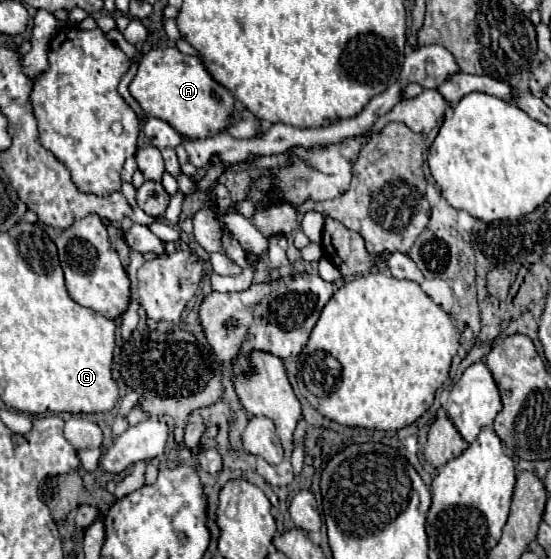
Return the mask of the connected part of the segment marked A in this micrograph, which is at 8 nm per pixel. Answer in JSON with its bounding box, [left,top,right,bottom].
[129,48,235,138]

